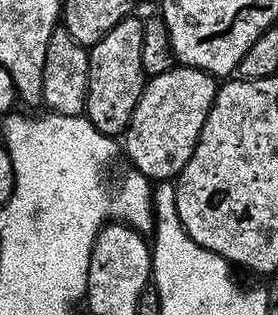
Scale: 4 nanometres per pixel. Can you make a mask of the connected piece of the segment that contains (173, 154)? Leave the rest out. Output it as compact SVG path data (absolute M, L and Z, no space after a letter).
M175 65L167 73L152 76L146 82L143 93L131 113L131 121L125 127L123 136L123 155L133 162L130 163L132 170L143 173L151 181L176 180L187 165L187 161L191 161L191 153L195 153L199 133L207 121L207 113L217 95L218 86L218 80L214 76L200 71L198 67Z

